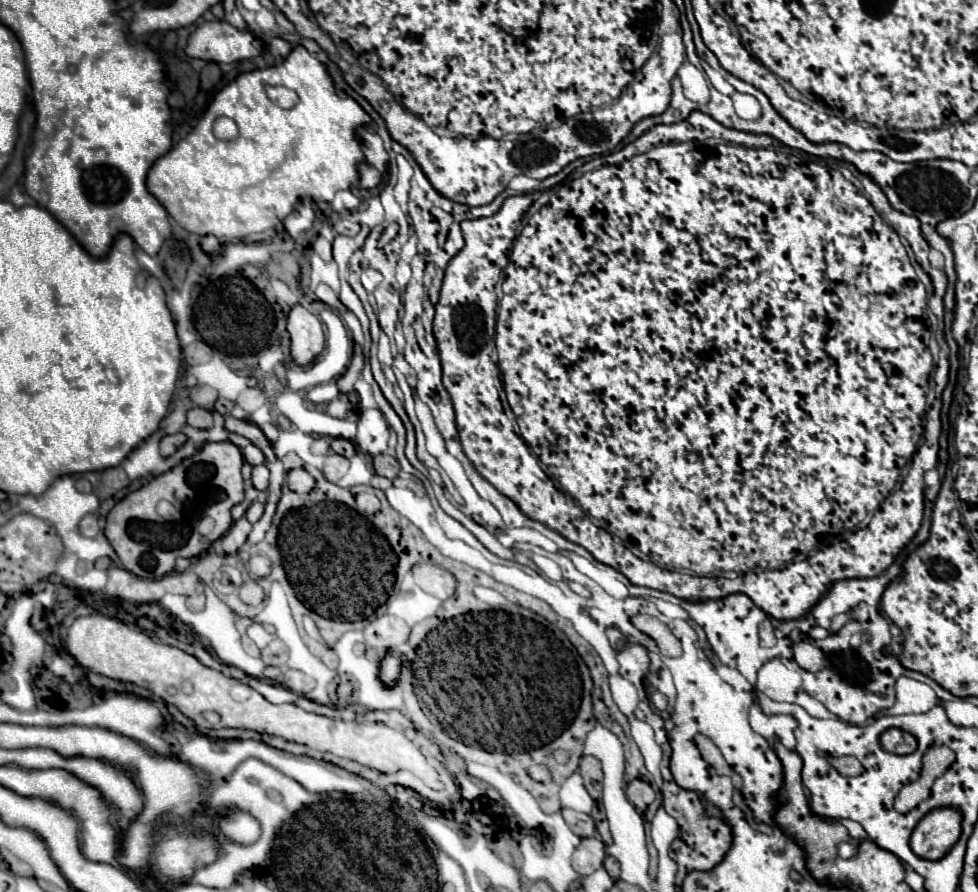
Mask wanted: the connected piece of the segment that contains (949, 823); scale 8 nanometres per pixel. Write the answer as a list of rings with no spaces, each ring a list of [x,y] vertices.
[[[934,808],[914,828],[910,848],[926,860],[942,858],[960,838],[962,814],[956,808]]]

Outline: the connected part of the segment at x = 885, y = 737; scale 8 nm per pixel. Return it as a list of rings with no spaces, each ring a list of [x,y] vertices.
[[[890,728],[880,736],[880,744],[886,752],[892,754],[912,754],[918,746],[916,738],[910,732],[898,730],[898,728]]]

